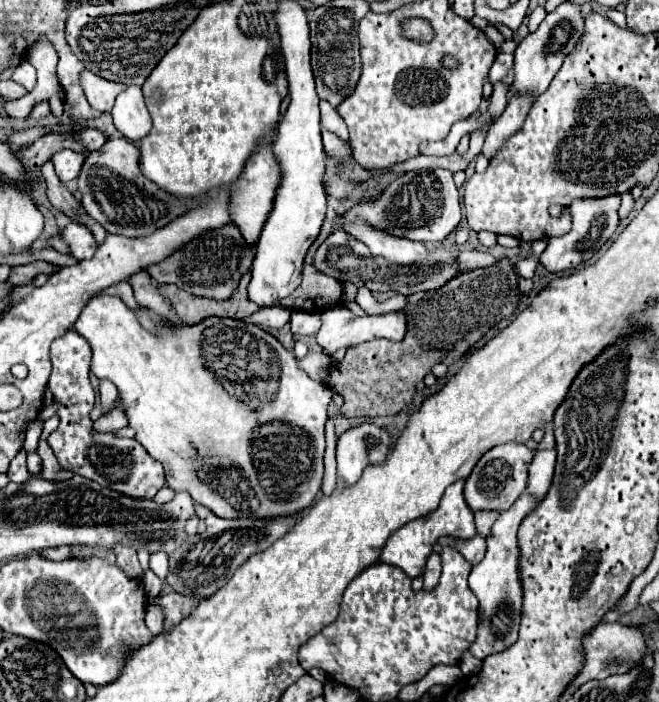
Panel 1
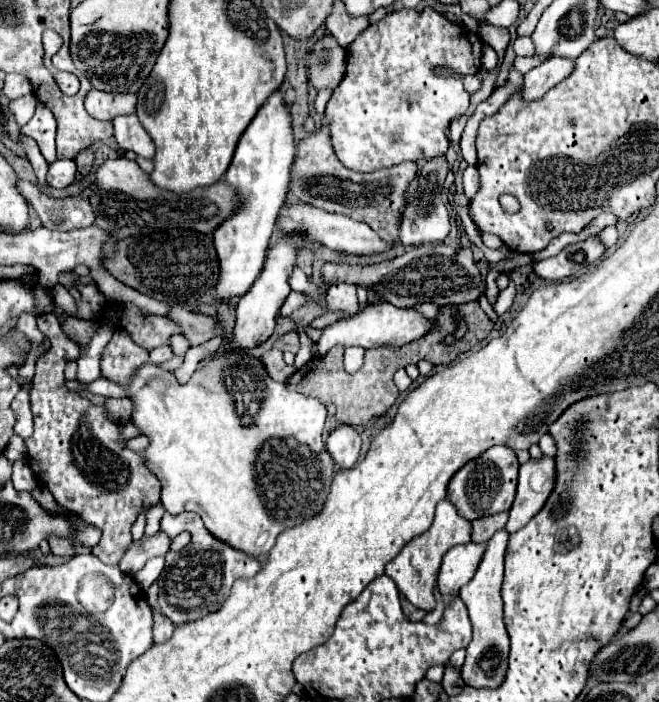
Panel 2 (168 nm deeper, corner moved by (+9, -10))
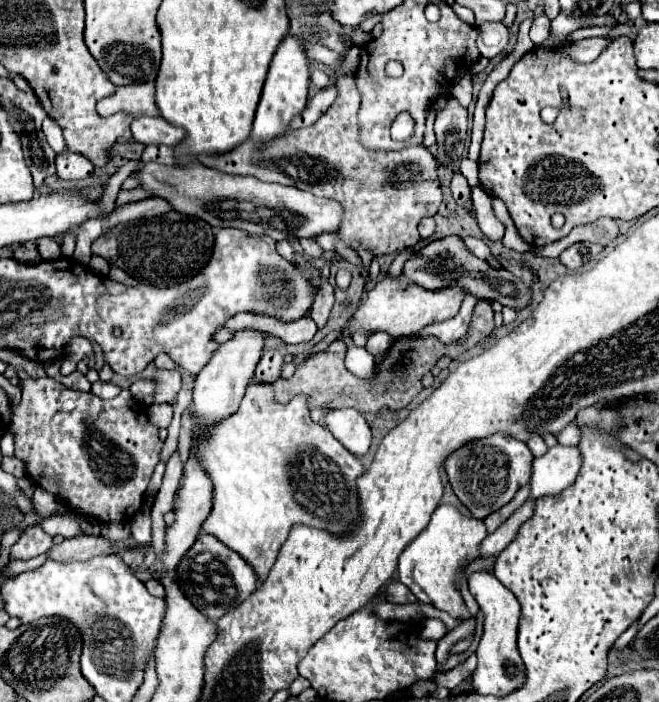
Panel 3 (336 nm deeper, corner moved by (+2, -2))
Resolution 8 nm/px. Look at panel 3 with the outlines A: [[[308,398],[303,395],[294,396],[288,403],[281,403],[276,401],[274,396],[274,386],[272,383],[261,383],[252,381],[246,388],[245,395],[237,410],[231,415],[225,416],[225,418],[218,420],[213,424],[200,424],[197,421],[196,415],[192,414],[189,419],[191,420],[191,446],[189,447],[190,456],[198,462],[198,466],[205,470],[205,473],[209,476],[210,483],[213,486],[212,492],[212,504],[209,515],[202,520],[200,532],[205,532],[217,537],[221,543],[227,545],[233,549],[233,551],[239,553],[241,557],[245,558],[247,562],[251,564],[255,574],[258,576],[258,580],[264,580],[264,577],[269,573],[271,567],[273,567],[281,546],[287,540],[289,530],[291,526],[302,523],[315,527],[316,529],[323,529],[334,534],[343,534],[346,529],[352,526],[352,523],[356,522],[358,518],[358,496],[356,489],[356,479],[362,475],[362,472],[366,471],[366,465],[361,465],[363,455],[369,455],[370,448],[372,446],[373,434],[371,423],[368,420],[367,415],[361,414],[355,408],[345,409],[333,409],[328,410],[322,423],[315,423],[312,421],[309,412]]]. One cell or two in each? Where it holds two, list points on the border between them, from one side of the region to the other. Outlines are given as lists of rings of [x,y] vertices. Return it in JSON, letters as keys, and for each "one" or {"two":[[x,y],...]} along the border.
{"A":{"two":[[323,422],[323,425],[349,451],[362,459]]}}

